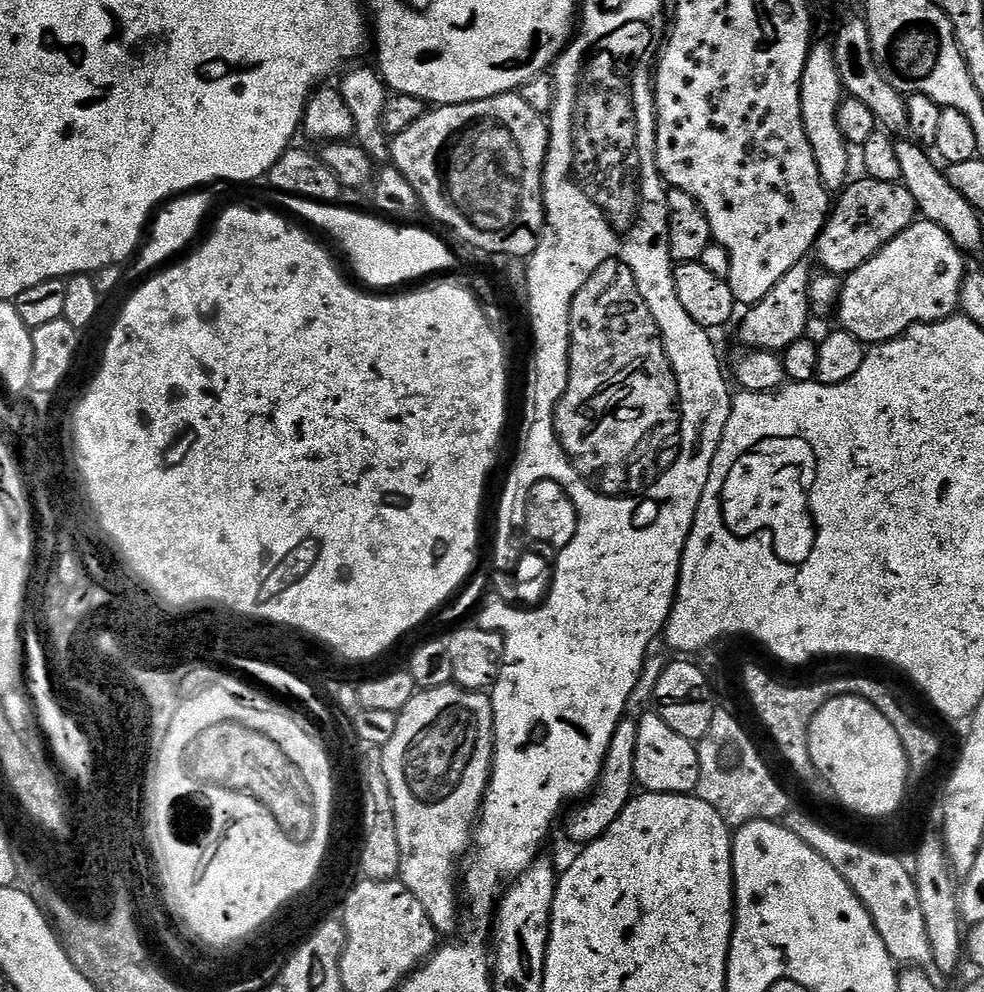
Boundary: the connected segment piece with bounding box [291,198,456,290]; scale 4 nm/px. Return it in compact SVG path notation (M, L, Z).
M296 198L291 201L291 204L293 210L302 219L309 220L314 227L321 228L324 232L329 232L344 247L345 254L352 259L357 274L369 284L367 285L369 289L396 290L399 289L396 288L399 284L404 284L407 280L416 280L419 276L432 276L435 272L444 272L456 260L455 254L434 233L427 232L424 228L397 226L375 215L363 216L360 212L351 212L348 208L315 200Z

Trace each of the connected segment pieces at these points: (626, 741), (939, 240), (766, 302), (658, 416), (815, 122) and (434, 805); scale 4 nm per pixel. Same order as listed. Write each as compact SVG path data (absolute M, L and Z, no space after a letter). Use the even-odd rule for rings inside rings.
M625 718L614 730L614 738L610 738L610 750L606 750L604 768L600 772L600 780L597 782L595 791L583 802L577 803L572 813L568 816L568 836L579 846L593 844L604 831L608 829L622 814L629 800L634 795L634 746L638 744L638 726L636 720Z
M923 218L917 219L906 230L902 230L878 254L874 254L858 270L843 277L844 288L840 292L838 305L839 327L845 332L854 334L866 346L885 344L888 340L898 338L903 332L912 329L913 324L933 324L948 316L957 315L960 307L960 291L964 285L966 267L965 253L934 222Z
M802 262L796 268L791 268L757 304L751 305L740 324L740 340L745 349L762 352L783 353L794 342L805 339L810 321L810 301L808 298L808 282L810 271L807 263Z
M620 260L602 262L602 266L598 266L598 270L594 270L594 274L590 274L586 286L582 286L582 290L578 290L578 294L574 294L572 299L568 385L566 394L562 394L556 407L556 437L560 439L564 452L572 459L572 465L578 470L578 474L583 480L588 481L597 492L605 496L621 498L625 496L639 497L643 494L662 473L670 470L670 466L676 460L676 453L680 450L680 391L676 375L668 361L658 326L638 290L634 274L630 270L630 266L626 266Z
M817 43L809 51L808 61L804 67L804 77L800 83L800 105L802 106L802 122L808 135L810 146L814 150L814 158L818 162L820 177L829 193L836 194L849 183L848 151L850 145L840 132L840 102L842 85L836 69L836 59L832 56L831 47L826 43Z
M453 682L417 691L416 696L406 702L396 721L398 727L394 729L394 738L390 738L390 742L386 742L380 752L380 765L386 786L390 786L394 822L398 826L398 879L404 883L406 890L410 890L410 894L414 894L414 898L418 898L418 902L422 902L422 910L426 910L437 933L444 934L456 928L458 861L467 857L473 847L480 805L484 802L488 779L492 776L492 701L485 693L459 688Z

